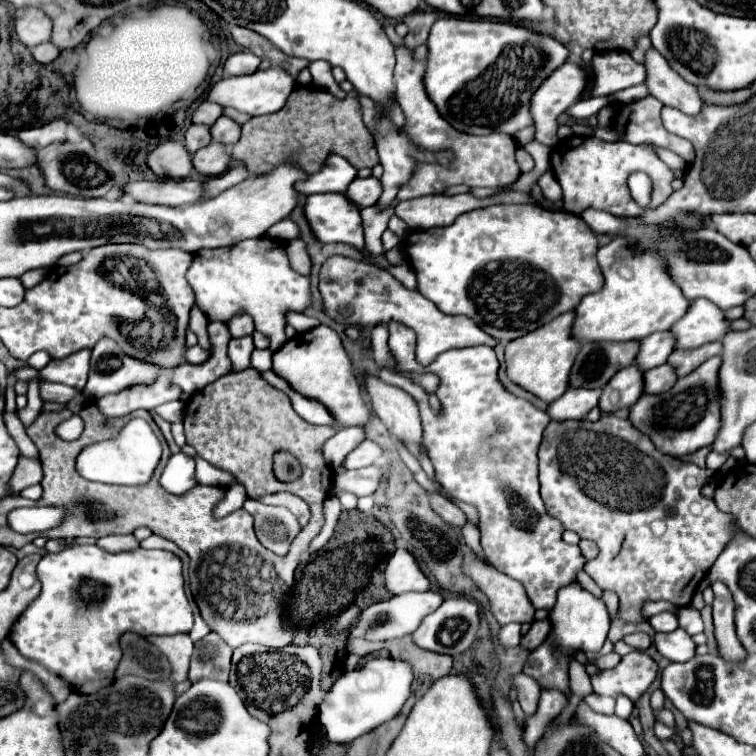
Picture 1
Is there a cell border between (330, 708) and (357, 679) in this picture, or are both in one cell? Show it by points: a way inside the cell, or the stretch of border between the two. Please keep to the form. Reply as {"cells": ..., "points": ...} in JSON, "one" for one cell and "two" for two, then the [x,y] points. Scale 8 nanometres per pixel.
{"cells":"one","points":[[341,696]]}

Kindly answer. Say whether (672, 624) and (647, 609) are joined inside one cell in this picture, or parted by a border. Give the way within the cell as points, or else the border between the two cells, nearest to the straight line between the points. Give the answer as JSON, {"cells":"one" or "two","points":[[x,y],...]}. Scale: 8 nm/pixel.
{"cells":"two","points":[[647,620],[648,618],[651,618],[652,616],[655,616],[656,614],[665,611],[670,611],[677,615]]}

